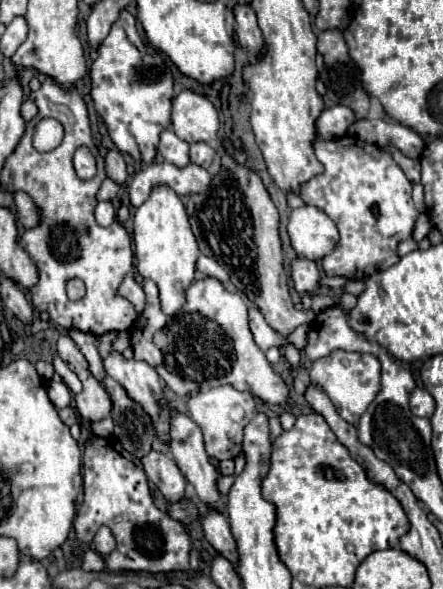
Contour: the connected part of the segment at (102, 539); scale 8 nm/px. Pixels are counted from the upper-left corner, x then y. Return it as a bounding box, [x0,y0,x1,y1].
[93,527,115,557]

